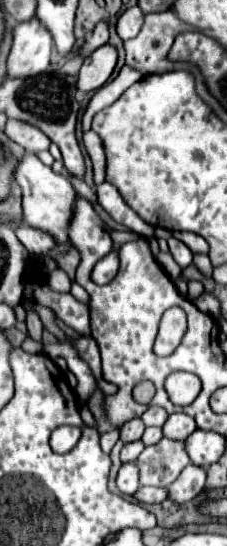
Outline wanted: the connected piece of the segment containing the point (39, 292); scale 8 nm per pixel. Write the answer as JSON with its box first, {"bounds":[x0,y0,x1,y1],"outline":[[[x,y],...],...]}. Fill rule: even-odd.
{"bounds":[33,285,91,336],"outline":[[[39,285],[33,296],[38,304],[55,310],[57,318],[77,330],[81,336],[91,336],[89,308],[77,302],[70,293],[57,293],[46,285]]]}

